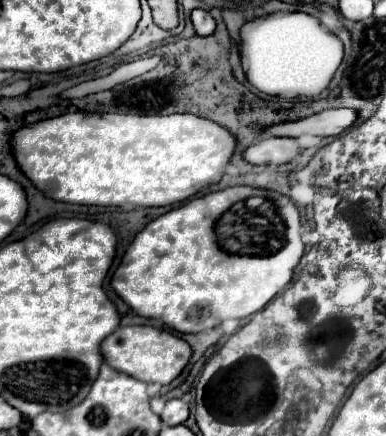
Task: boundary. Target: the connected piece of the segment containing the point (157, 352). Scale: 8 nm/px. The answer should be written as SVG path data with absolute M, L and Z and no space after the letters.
M125 326L125 328L117 328L111 336L103 340L101 354L113 370L131 374L133 378L147 384L149 382L169 384L187 366L191 358L191 346L185 340L153 326Z

